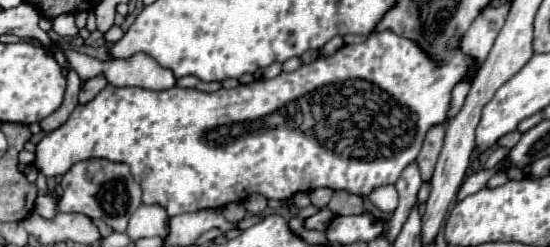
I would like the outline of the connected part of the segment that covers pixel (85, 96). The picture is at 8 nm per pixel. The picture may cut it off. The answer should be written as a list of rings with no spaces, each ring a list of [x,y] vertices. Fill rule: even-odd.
[[[101,76],[87,80],[87,82],[83,84],[83,88],[81,88],[79,104],[87,104],[87,102],[91,102],[91,100],[93,100],[105,86],[107,86],[107,84],[105,84],[105,80],[101,80]]]

